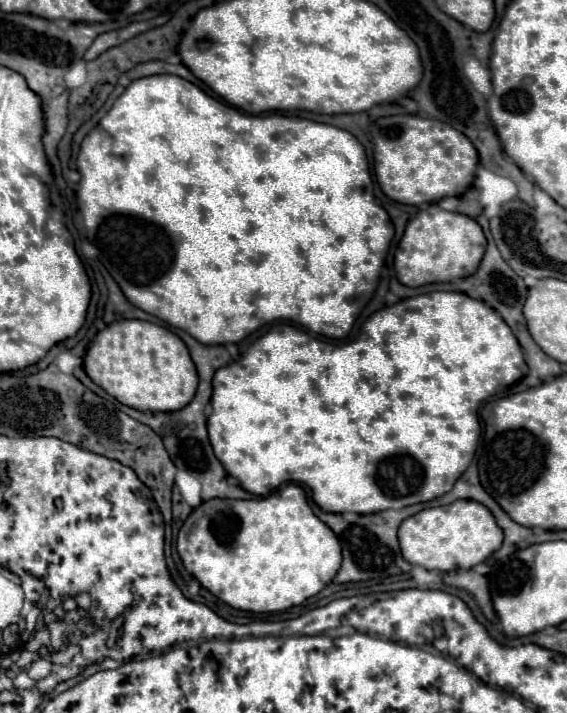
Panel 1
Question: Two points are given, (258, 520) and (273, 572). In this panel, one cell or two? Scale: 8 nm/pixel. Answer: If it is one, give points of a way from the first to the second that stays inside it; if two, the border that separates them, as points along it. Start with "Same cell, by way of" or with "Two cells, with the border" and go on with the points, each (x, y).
Same cell, by way of (273, 523), (272, 563)

